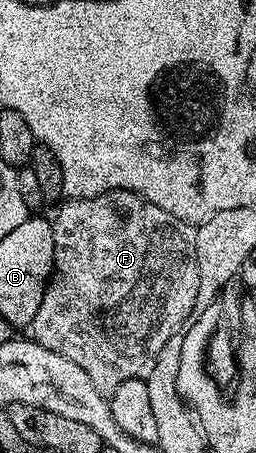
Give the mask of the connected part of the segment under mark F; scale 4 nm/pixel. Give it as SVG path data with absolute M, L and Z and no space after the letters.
M108 191L90 199L68 199L60 204L57 216L52 216L53 236L55 249L53 250L53 273L45 284L43 301L39 305L39 313L35 313L31 324L32 338L39 345L75 361L87 377L99 389L102 395L112 395L123 381L132 379L148 380L150 373L155 369L155 361L159 361L159 353L171 341L171 337L187 321L191 309L195 309L195 301L199 297L199 265L197 264L197 227L187 221L179 221L175 213L167 213L167 209L159 209L159 205L151 205L151 201L142 199L134 191Z

